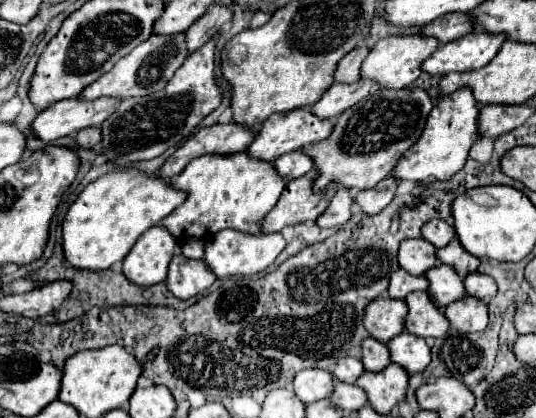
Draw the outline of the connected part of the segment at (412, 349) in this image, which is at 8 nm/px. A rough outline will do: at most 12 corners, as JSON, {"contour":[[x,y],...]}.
{"contour":[[409,331],[387,343],[391,361],[407,373],[421,373],[431,363],[423,337]]}

